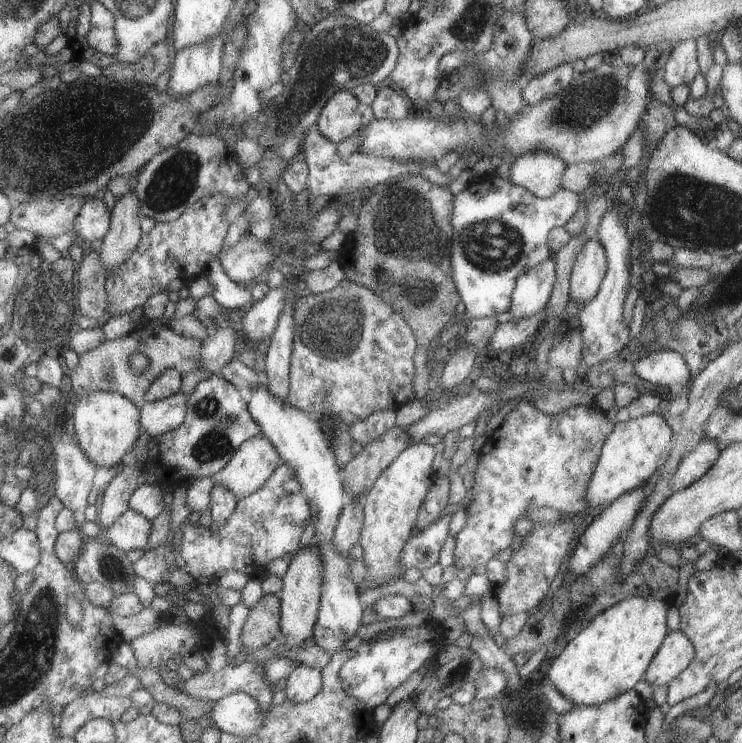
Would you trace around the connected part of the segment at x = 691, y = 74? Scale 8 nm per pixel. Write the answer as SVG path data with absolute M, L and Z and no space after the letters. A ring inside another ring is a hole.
M679 40L679 44L673 44L669 58L661 70L661 80L673 90L681 82L689 82L695 78L695 74L701 72L697 66L697 40Z

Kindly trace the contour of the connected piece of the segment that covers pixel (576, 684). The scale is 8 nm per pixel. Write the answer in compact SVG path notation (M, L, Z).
M627 598L597 616L579 636L573 636L569 646L551 660L547 682L567 700L577 706L601 706L641 680L651 660L659 654L659 644L667 634L665 604L655 598Z

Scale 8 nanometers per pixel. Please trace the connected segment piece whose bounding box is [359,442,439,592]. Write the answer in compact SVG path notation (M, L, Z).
M425 442L407 448L385 472L379 476L375 486L365 496L365 526L359 536L359 546L363 548L365 574L361 578L361 590L375 590L387 584L395 584L403 578L403 552L411 542L411 532L419 524L421 508L433 490L439 474L433 472L433 460L437 452Z

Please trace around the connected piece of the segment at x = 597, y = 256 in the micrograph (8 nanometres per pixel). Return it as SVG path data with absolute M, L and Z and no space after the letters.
M599 236L589 240L577 256L573 274L571 274L571 298L581 300L583 304L591 304L599 290L603 288L603 280L609 270L609 256L605 244L601 244Z

